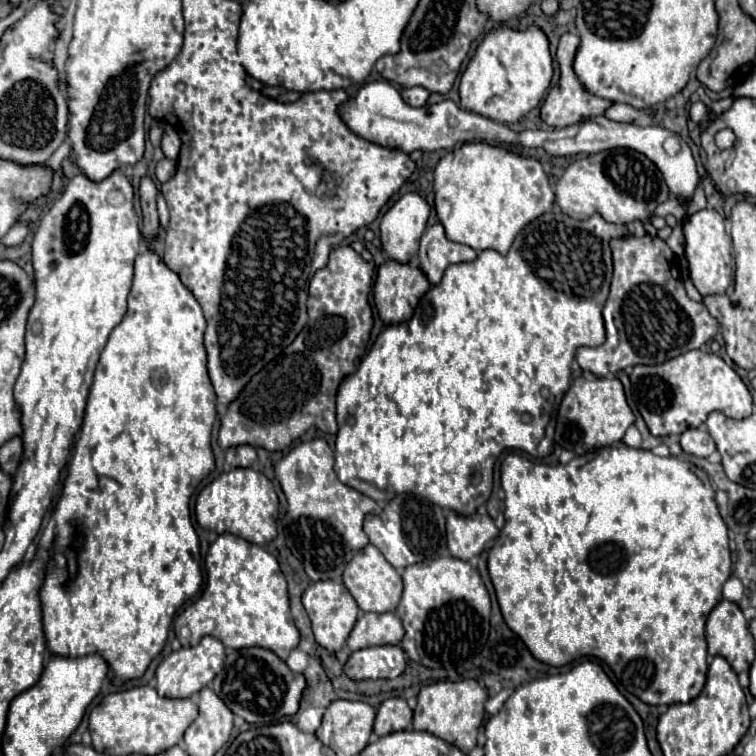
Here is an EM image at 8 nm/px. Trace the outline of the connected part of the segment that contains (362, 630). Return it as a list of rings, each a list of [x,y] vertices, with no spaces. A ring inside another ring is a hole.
[[[363,613],[347,639],[347,647],[357,651],[373,645],[397,645],[403,635],[401,619],[395,613]]]

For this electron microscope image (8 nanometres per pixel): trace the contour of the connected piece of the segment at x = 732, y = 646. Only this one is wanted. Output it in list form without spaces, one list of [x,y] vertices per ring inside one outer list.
[[[723,599],[707,617],[707,629],[705,629],[707,645],[709,645],[709,655],[721,655],[729,661],[729,665],[741,673],[747,671],[755,659],[755,649],[753,649],[753,635],[749,633],[749,623],[743,617],[743,611],[739,609],[737,603],[731,603]]]

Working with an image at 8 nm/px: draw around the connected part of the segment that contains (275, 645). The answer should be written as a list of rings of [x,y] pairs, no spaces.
[[[221,533],[205,557],[207,585],[201,597],[191,603],[175,621],[177,638],[183,647],[195,647],[205,635],[217,637],[225,647],[265,647],[283,661],[299,643],[299,631],[289,611],[287,581],[277,559],[259,545],[231,533]]]

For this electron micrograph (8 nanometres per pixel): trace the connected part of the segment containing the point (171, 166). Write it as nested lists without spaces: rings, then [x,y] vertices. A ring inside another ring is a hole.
[[[161,159],[161,161],[157,163],[157,179],[159,179],[161,183],[169,181],[169,179],[175,175],[175,171],[177,171],[177,163],[171,161],[171,159]]]

